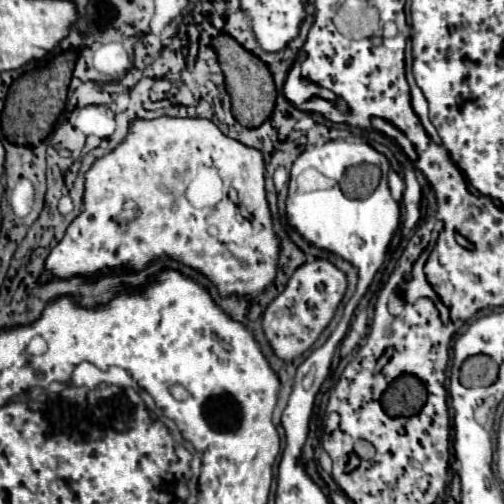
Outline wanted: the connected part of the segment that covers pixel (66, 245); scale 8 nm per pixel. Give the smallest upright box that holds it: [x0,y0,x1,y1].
[42,118,278,296]

